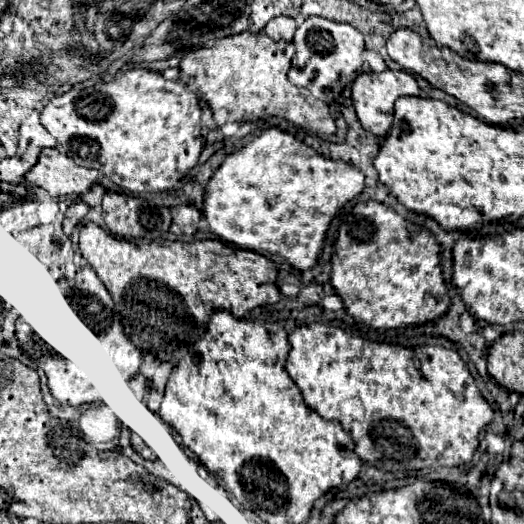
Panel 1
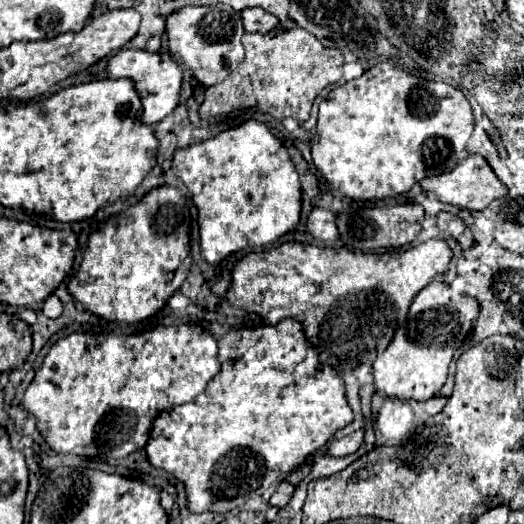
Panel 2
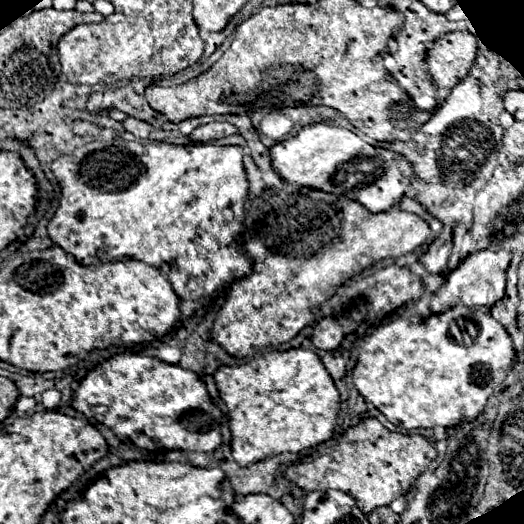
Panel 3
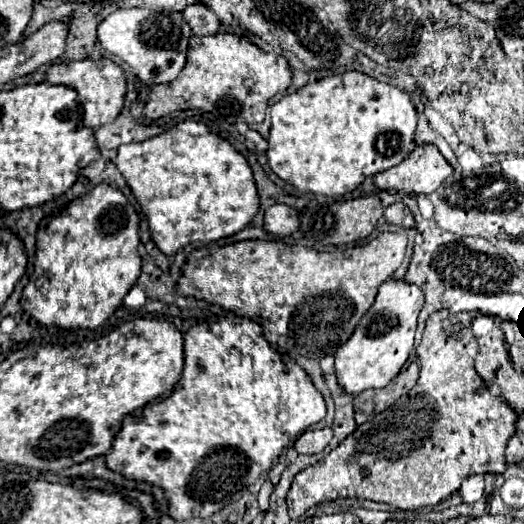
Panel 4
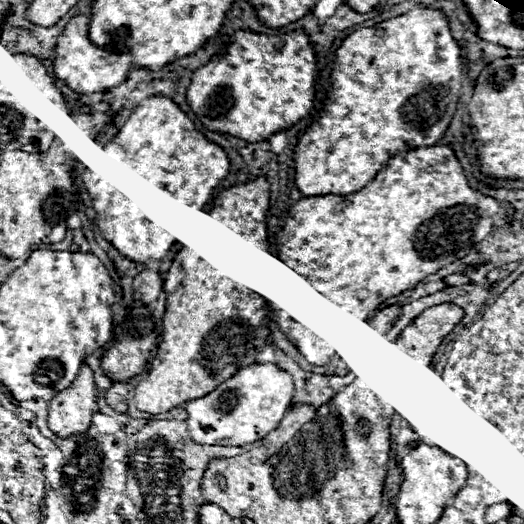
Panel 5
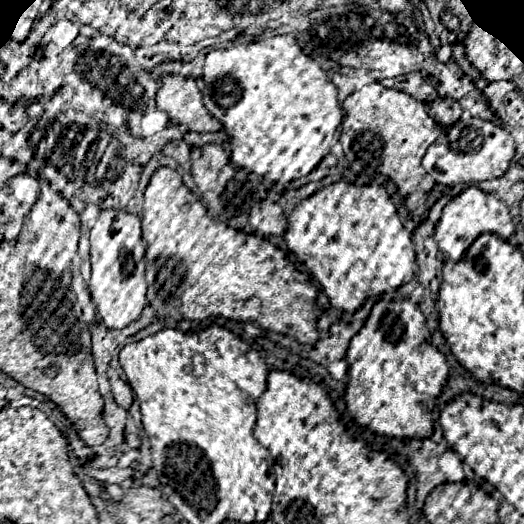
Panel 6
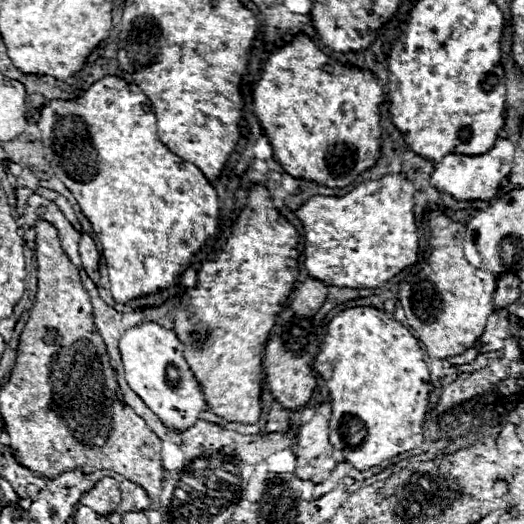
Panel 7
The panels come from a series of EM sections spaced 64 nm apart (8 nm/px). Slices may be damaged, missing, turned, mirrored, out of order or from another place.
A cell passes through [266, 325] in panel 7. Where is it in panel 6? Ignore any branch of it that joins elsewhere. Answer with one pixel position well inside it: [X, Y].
[189, 270]

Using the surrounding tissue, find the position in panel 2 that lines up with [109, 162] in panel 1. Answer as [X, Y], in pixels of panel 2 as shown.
[413, 167]

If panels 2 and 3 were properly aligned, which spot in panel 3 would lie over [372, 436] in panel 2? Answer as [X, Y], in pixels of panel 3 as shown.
[248, 123]

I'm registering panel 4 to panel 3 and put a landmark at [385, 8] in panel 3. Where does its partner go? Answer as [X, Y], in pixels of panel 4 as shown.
[521, 429]

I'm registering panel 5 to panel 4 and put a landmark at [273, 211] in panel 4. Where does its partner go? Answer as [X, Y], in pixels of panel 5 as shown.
[138, 279]

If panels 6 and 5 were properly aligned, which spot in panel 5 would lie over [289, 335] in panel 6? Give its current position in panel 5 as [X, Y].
[269, 194]

